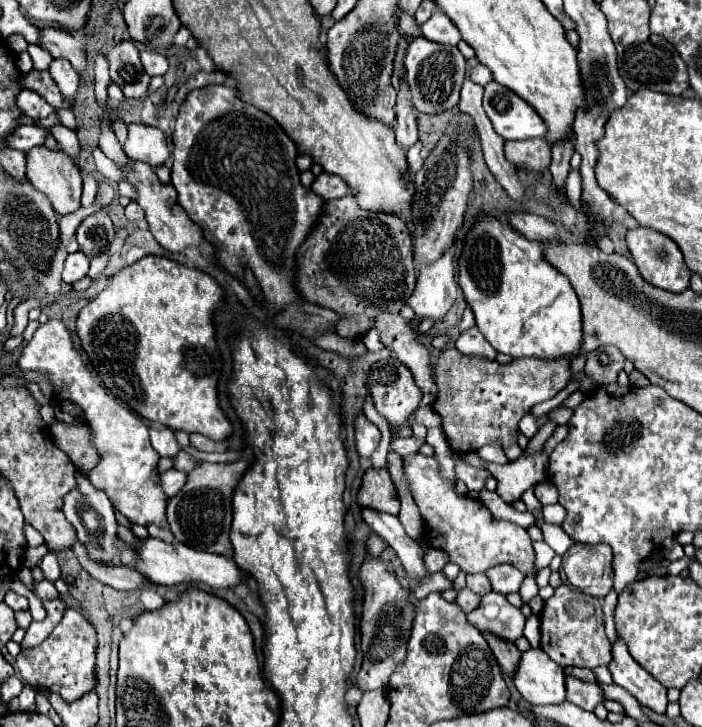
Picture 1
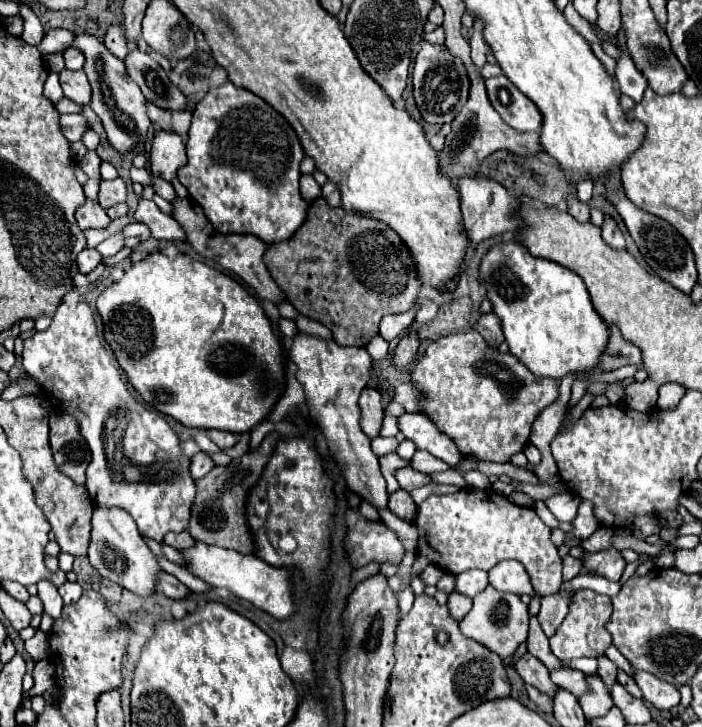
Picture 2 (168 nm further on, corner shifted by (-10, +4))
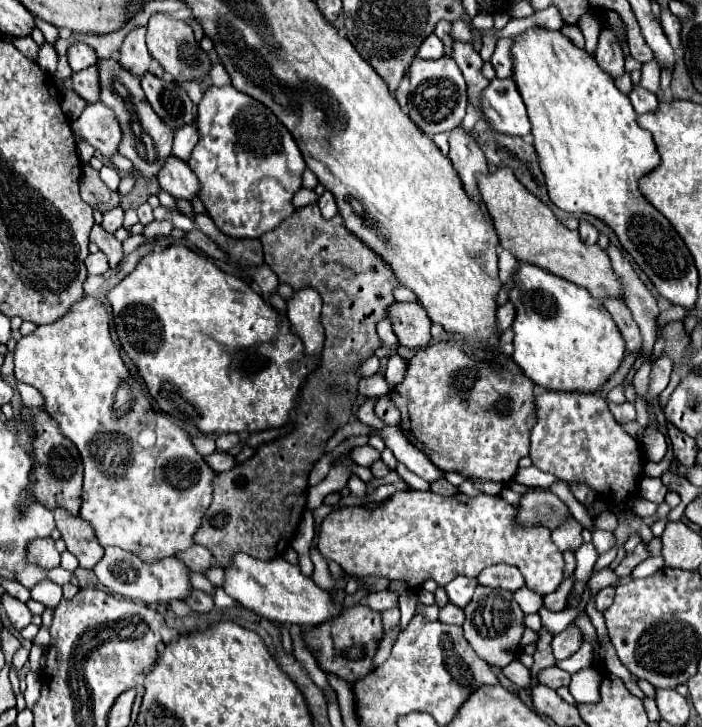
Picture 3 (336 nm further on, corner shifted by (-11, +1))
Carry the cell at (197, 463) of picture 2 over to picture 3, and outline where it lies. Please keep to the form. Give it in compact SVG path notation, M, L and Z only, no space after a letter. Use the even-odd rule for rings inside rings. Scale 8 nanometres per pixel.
M215 451L213 455L207 455L205 461L207 461L217 473L221 473L221 471L231 471L231 469L237 465L235 457L229 455L229 453L223 453L223 451Z

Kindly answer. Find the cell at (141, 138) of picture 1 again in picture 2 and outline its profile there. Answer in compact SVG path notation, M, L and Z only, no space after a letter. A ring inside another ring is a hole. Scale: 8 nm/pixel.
M158 130L152 140L150 148L150 170L152 174L172 180L176 176L176 170L186 164L186 152L184 152L184 140L176 132Z

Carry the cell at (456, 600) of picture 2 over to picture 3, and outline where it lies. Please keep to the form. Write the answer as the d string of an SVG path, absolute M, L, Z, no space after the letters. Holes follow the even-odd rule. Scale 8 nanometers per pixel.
M447 603L447 605L439 611L439 621L441 621L441 623L449 623L449 625L461 625L461 623L463 623L463 609Z

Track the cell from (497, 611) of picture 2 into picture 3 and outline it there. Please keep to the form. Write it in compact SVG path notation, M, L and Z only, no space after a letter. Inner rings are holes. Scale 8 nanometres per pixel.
M479 585L475 589L473 599L467 603L463 611L465 611L465 623L463 623L465 639L469 641L473 651L489 665L497 665L497 667L509 665L517 657L519 641L525 631L525 625L523 625L525 613L519 609L517 601L513 599L513 593L505 589Z

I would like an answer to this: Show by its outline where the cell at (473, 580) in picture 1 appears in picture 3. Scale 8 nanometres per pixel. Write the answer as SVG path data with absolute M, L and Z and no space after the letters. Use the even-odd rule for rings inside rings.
M455 577L455 581L451 581L449 585L445 585L449 603L453 605L467 605L467 601L471 601L473 591L477 587L477 579L469 579L469 577Z

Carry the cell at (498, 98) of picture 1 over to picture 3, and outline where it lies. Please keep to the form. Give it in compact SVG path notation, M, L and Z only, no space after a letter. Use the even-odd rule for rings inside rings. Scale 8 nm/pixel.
M493 79L487 89L481 91L479 105L491 131L519 137L531 133L523 99L511 79Z

